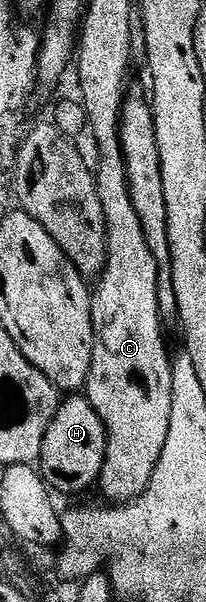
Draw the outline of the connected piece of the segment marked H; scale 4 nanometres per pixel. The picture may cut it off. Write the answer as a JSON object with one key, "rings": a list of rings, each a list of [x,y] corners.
{"rings":[[[77,394],[66,397],[60,403],[42,443],[39,468],[45,481],[56,493],[79,494],[91,486],[93,488],[103,472],[106,453],[107,432],[100,416],[86,397]]]}

